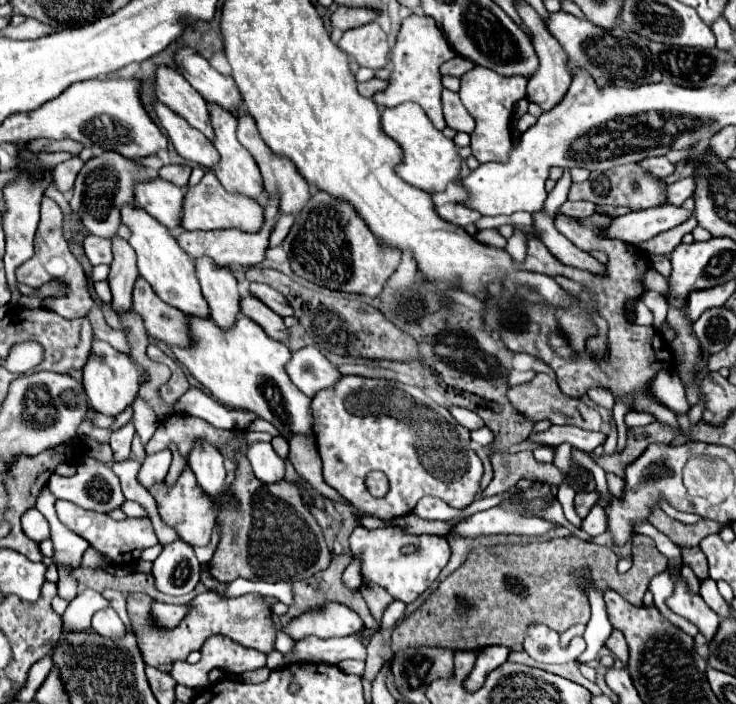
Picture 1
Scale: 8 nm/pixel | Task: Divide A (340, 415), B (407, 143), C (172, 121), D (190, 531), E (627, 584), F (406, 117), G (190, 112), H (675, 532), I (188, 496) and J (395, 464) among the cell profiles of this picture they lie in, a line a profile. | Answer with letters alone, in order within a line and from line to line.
A J
B F
C
D I
E
G
H

